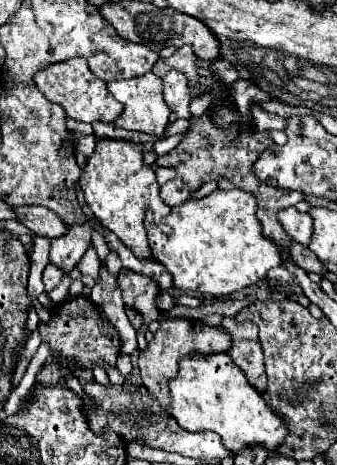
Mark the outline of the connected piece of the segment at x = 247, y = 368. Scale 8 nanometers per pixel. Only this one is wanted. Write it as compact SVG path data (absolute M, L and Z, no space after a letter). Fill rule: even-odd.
M224 317L220 327L232 335L234 343L230 347L230 357L234 359L234 363L244 371L244 375L248 377L250 385L256 387L260 393L266 391L266 371L264 371L264 361L262 361L262 345L258 343L258 327L254 323L236 323L234 317Z

